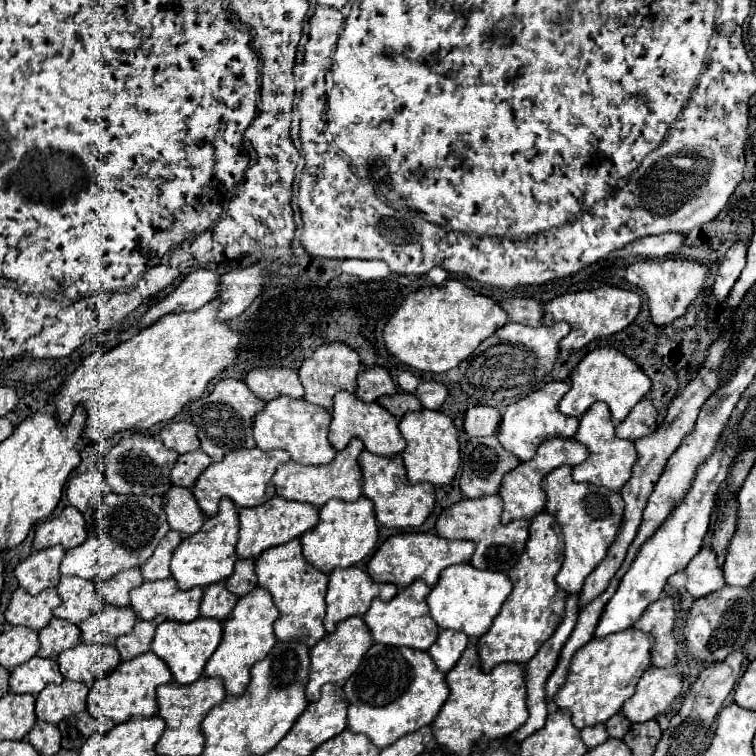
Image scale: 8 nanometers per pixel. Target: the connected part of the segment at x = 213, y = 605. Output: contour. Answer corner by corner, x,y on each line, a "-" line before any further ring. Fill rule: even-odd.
222,583
208,585
204,589
204,597
202,597
202,605
200,605
200,615
224,621
230,615
230,611
236,605
236,601
238,601
236,595
226,591
226,587
222,587

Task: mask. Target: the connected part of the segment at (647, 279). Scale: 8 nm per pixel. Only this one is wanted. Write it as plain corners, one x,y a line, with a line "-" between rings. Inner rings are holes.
666,259
666,261
638,261
626,269
626,281
642,289
648,297
650,317
654,325
668,325
684,315
686,307
702,293
710,269
696,261

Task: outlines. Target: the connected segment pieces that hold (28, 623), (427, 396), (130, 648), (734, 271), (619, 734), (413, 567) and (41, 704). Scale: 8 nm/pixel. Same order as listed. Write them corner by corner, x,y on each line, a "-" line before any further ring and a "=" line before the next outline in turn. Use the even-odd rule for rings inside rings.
16,589
8,607
6,607
6,621
10,625
22,625
34,631
40,631
50,623
54,617
54,609
60,605
60,597
54,589
46,589
38,595
30,595
24,589
=
422,381
414,391
414,397
422,403
422,407
432,409
432,411
440,409
446,395
448,395
446,387
442,383
436,383
436,381
=
158,615
156,619
152,621
138,621
136,627
128,633
128,635
122,635
120,639
116,639
116,649
120,651
120,657
122,661
128,661
128,659
134,659
136,655
140,653
146,653
150,651
150,645
152,645
152,639
154,639
154,631
156,627
164,621
162,615
=
736,243
734,247
728,249
728,253
724,255
722,263
718,265
718,273
712,285
712,297
714,301
724,301
730,293
730,289
734,287
736,279
740,277
744,265
746,265
746,247
748,243
=
616,713
612,719
608,719
606,723
606,731
610,737
614,739
622,739
626,733
628,733
628,727
630,727
630,721
622,717
622,713
=
398,533
388,537
378,547
378,551
368,561
366,573
376,583
392,583
398,589
408,587
416,579
422,579
428,587
434,587
444,567
454,563
466,563
470,561
472,553
474,553
474,545
470,541
448,541
430,533
=
62,681
60,685
48,685
36,697
36,717
46,723
58,725
62,719
86,709
88,687
76,681

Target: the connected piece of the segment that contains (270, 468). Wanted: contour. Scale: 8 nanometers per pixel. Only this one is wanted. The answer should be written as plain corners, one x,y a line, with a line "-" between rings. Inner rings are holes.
238,449
228,455
224,455
222,461
212,463
202,471
202,475
196,479
196,485
192,487
192,493
198,501
198,507
206,517
216,515
218,503
222,497
228,497
236,507
258,507
272,499
276,495
272,487
272,475
278,465
290,461
290,455
284,449
272,449
272,451
262,451
262,449

